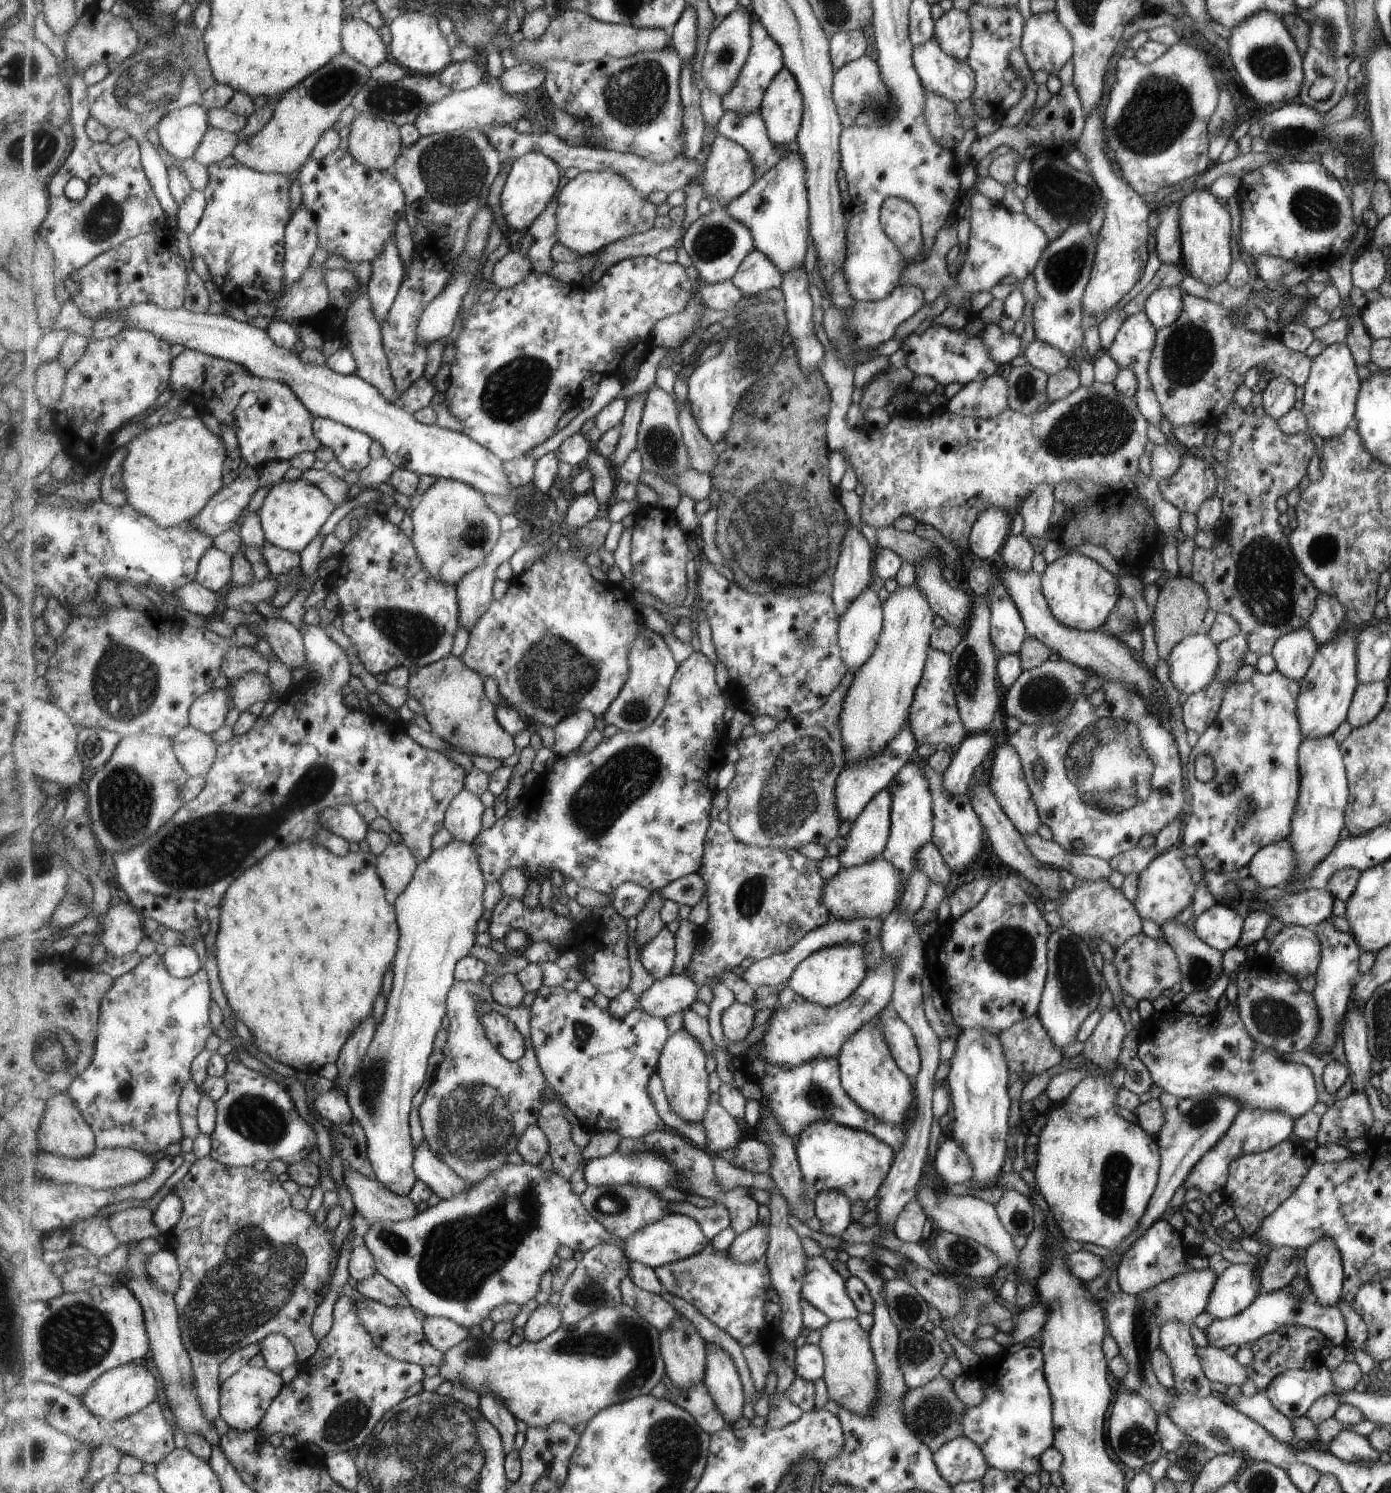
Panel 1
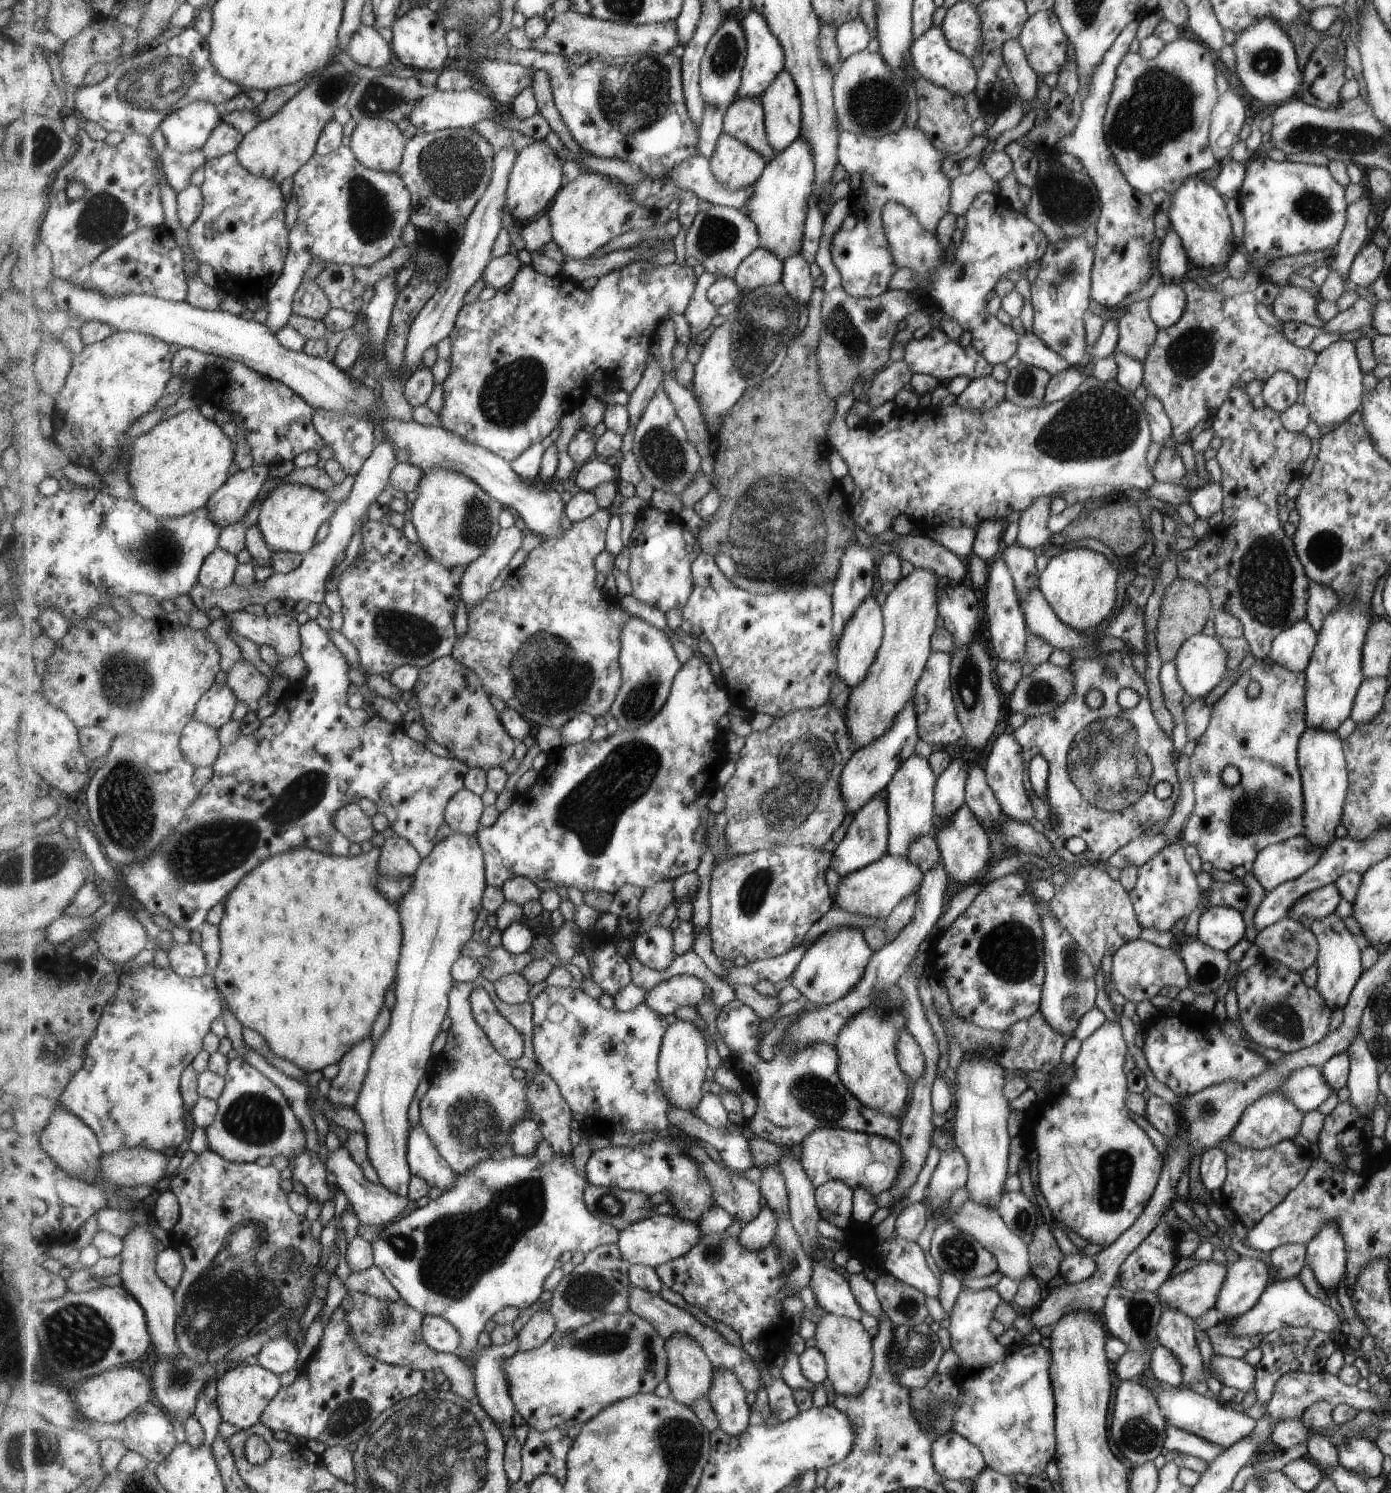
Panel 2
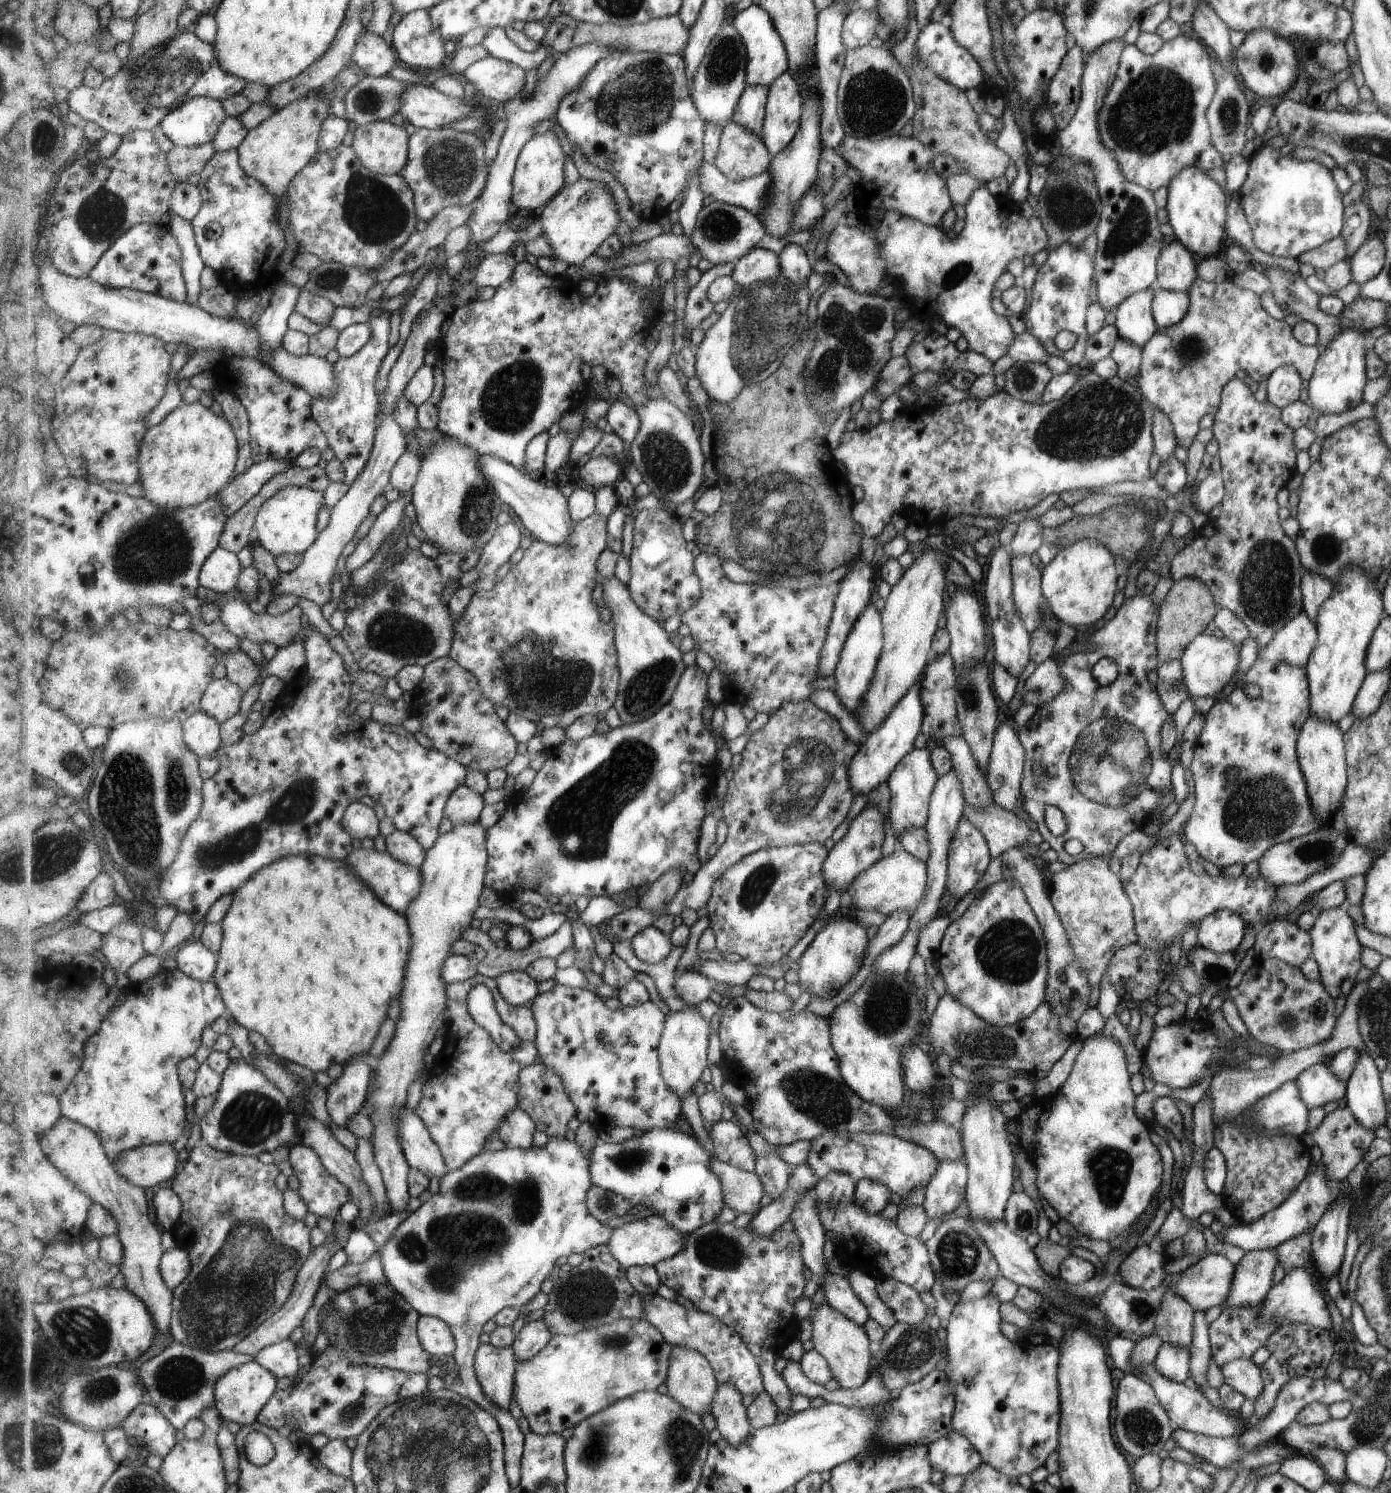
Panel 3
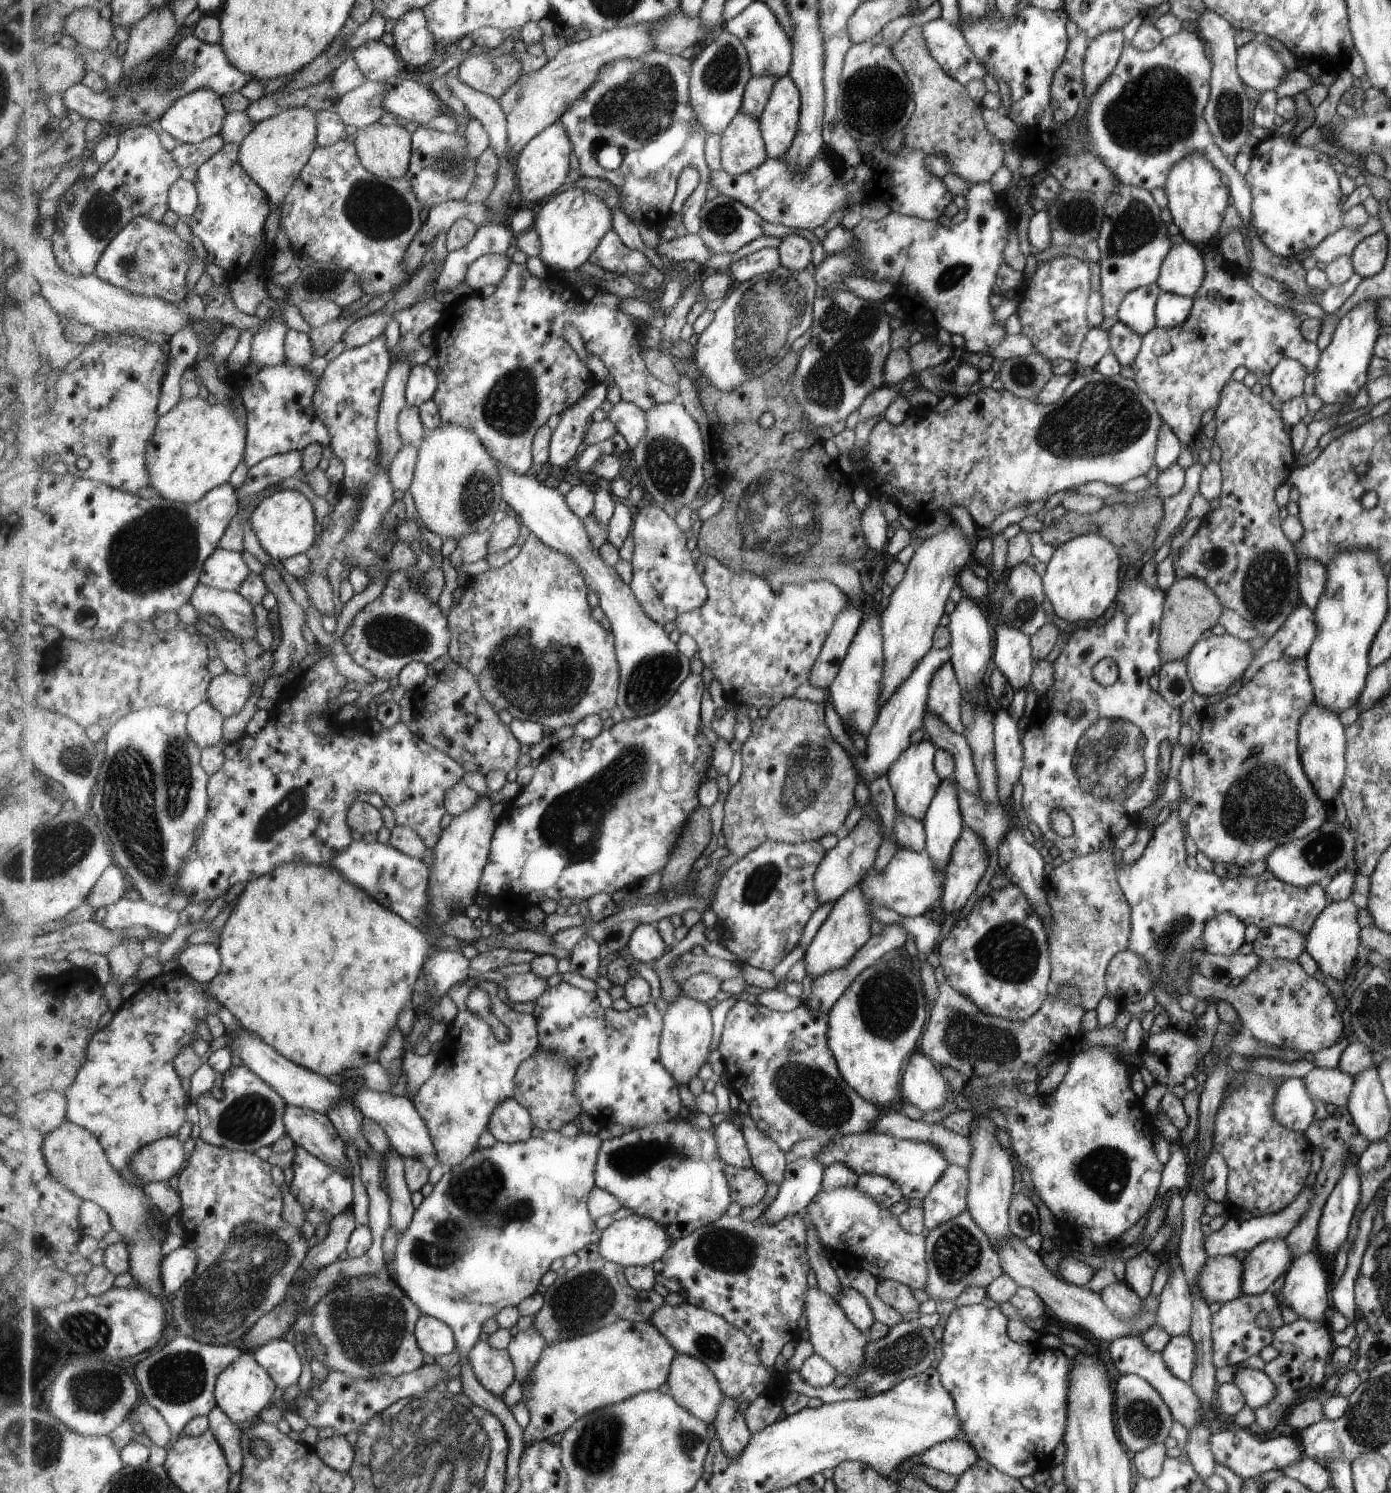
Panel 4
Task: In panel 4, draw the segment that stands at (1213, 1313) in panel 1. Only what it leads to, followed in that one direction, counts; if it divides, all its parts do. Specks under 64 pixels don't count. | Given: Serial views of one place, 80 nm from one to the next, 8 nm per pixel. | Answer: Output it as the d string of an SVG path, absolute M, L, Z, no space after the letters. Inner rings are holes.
M1284 1238L1264 1240L1254 1246L1241 1261L1241 1296L1258 1295L1271 1288L1273 1281L1285 1274L1291 1264Z

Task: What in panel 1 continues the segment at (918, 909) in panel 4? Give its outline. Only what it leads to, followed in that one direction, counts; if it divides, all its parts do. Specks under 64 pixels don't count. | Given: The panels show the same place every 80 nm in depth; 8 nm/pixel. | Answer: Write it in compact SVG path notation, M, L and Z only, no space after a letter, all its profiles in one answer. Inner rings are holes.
M879 857L862 865L847 868L840 866L832 878L826 880L822 899L834 920L872 918L882 922L895 906L906 880L893 864Z

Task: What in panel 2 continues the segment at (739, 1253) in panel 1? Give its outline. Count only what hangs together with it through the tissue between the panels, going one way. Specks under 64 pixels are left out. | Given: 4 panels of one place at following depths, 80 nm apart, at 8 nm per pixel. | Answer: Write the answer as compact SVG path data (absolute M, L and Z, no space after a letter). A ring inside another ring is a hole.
M766 1206L762 1208L755 1220L742 1227L738 1239L749 1251L761 1251L774 1242L777 1227L778 1220L775 1211Z

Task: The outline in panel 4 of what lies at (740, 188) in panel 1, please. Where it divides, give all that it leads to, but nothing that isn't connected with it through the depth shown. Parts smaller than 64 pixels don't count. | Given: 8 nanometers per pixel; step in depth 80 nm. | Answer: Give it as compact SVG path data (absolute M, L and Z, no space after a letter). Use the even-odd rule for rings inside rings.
M739 111L722 134L722 169L742 175L758 169L767 159L760 120Z

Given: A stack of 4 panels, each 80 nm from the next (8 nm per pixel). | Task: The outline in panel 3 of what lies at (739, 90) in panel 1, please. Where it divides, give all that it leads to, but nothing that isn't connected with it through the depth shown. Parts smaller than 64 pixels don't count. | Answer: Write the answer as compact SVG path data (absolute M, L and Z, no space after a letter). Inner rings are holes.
M753 3L749 8L737 13L731 19L735 28L743 35L748 50L748 69L746 81L748 85L769 87L776 78L790 70L790 56L772 14L762 6Z

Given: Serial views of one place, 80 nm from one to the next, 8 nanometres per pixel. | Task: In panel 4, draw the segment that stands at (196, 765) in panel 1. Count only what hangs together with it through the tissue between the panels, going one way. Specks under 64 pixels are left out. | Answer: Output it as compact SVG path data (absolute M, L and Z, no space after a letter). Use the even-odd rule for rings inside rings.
M205 700L188 714L189 734L202 749L215 746L224 739L226 718Z

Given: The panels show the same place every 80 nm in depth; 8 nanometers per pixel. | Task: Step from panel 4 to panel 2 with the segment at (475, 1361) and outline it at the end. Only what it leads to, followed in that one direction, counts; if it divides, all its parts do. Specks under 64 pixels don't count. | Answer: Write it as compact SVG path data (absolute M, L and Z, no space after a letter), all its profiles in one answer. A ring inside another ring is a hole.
M518 1336L506 1345L491 1344L481 1353L478 1364L473 1368L476 1376L478 1402L498 1422L506 1439L515 1434L518 1428L513 1424L513 1416L517 1410L510 1392L511 1385L504 1371L504 1362L519 1349L520 1338Z

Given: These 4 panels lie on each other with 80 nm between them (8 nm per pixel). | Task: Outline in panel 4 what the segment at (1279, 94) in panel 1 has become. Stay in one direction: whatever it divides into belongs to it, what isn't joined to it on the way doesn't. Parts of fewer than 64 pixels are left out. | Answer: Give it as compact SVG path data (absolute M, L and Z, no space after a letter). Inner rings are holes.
M1257 38L1236 48L1236 69L1242 83L1250 86L1253 90L1257 90L1260 94L1274 90L1279 81L1282 80L1282 77L1285 76L1285 73L1289 71L1280 62L1275 50L1263 43L1262 39Z

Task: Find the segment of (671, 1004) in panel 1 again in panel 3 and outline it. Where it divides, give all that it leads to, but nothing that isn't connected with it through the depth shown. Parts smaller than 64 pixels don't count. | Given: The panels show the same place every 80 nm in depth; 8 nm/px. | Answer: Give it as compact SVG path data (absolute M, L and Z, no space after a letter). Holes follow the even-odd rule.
M687 971L680 974L675 981L675 992L691 1007L696 1007L709 1000L711 992L715 990L715 979L710 979L701 973Z

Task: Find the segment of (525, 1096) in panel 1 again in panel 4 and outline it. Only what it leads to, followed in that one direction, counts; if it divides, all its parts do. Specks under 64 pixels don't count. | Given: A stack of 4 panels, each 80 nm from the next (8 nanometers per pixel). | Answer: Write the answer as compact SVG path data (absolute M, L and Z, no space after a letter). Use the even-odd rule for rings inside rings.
M471 977L452 986L447 997L456 1004L458 1012L447 1027L434 1072L413 1097L413 1102L429 1127L440 1162L456 1168L479 1148L479 1138L489 1129L498 1106L516 1096L515 1075L525 1061L535 1056L541 1042L538 1020L533 1012L517 1012L505 1004L499 986L493 981ZM475 987L489 992L493 1010L519 1014L513 1040L501 1042L491 1025L469 1010L467 999Z

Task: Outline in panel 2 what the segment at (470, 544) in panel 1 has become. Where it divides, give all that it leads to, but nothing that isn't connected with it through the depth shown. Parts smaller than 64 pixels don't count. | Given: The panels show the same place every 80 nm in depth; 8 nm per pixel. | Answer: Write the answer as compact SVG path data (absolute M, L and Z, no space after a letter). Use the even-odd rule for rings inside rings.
M435 469L424 474L416 491L418 495L411 508L411 521L417 530L419 544L432 559L435 559L435 562L443 564L448 569L468 567L493 546L502 529L499 526L499 514L503 510L503 504L493 498L492 494L489 494L478 482L451 469Z

